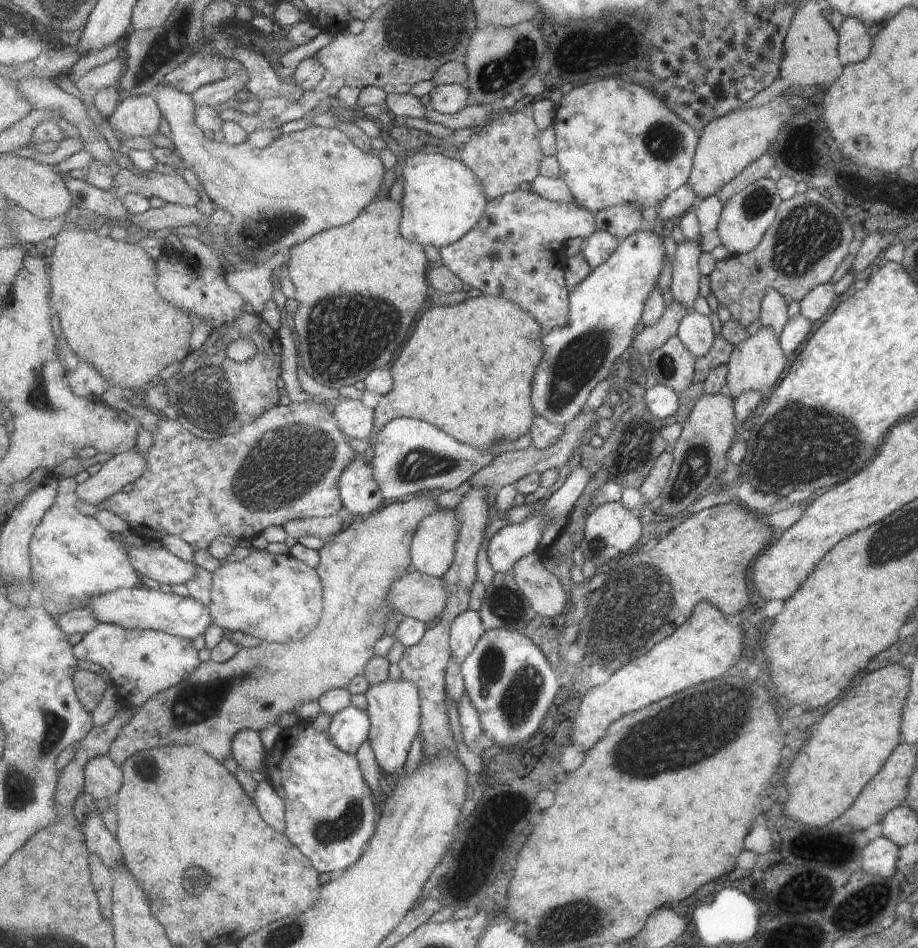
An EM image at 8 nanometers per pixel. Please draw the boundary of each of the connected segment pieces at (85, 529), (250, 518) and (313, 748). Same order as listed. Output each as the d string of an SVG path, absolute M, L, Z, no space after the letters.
M81 477L60 479L61 486L55 504L43 517L30 546L30 562L34 580L45 600L45 610L55 621L69 611L83 609L83 606L91 604L97 596L105 596L115 590L132 589L140 585L136 568L129 564L127 550L123 548L123 541L128 540L128 537L121 535L120 540L113 538L113 534L106 530L99 520L81 512L80 500L75 494L80 480Z
M319 401L277 405L255 422L217 440L197 436L192 428L185 428L180 413L175 420L161 417L151 435L153 444L145 455L147 472L129 492L111 496L108 508L127 522L133 534L153 541L162 541L169 535L179 536L197 551L205 550L221 535L252 540L269 526L284 528L296 520L337 516L344 510L341 475L357 458L357 451L347 442L349 438L341 430L332 409Z
M300 720L293 727L282 731L277 746L273 748L273 752L268 753L266 762L265 778L269 779L286 804L286 835L289 840L308 856L319 872L345 871L357 864L370 840L375 836L380 813L377 795L365 782L357 756L343 752L333 744L327 730L319 732L313 728L311 721Z

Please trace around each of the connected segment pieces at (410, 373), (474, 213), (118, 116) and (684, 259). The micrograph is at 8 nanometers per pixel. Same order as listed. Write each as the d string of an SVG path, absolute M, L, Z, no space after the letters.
M481 294L450 307L435 306L417 322L415 334L393 366L395 390L383 395L374 409L374 432L383 430L393 420L409 417L431 423L473 448L493 448L495 443L513 444L532 431L536 418L532 392L536 372L543 360L544 330L541 324L512 300Z
M418 153L405 156L404 161L396 161L396 169L403 177L403 197L400 201L404 208L404 215L401 220L401 236L409 242L426 245L431 244L437 249L459 242L465 235L468 235L480 223L485 216L485 208L490 202L483 190L483 182L475 176L461 159L449 158L439 153Z
M151 96L127 97L110 116L109 124L115 132L125 136L147 137L159 128L163 114Z
M699 238L695 242L684 240L676 248L677 252L672 258L671 291L674 301L683 304L687 314L691 314L695 312L695 300L699 298L701 243Z

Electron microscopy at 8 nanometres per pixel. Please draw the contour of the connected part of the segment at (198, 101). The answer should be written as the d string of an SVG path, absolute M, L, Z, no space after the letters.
M233 76L227 80L222 80L203 88L199 88L197 92L192 94L194 102L194 110L201 108L201 106L215 106L227 102L233 98L237 92L246 87L248 80L241 78L241 76Z

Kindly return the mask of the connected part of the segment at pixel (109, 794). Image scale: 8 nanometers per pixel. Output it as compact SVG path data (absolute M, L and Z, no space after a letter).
M97 756L86 766L86 795L94 801L116 800L124 786L124 769L110 757Z

